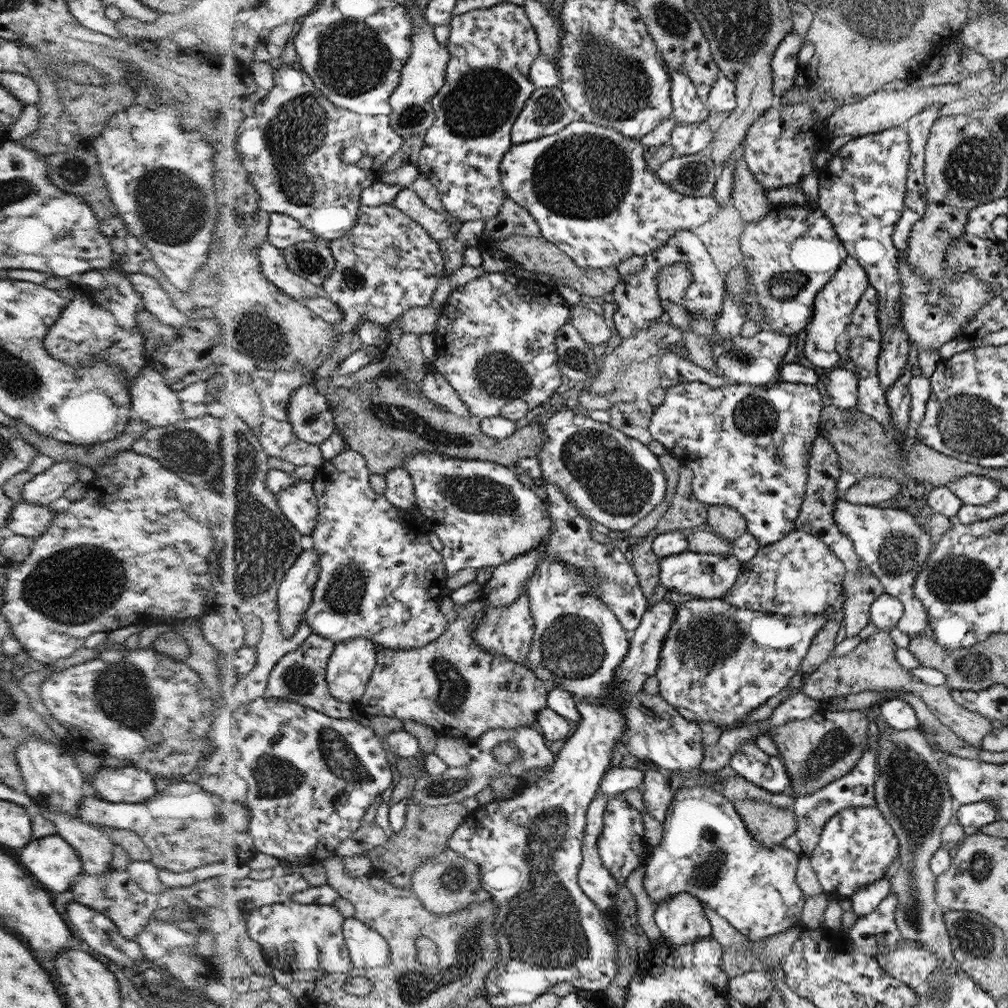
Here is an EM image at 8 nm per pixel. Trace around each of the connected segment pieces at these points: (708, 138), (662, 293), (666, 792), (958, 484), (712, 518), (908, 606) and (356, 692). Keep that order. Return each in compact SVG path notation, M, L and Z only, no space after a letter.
M711 120L701 123L676 123L669 143L674 146L677 156L688 156L703 151L713 140Z
M682 263L668 265L658 271L657 294L662 301L680 304L692 280L694 277L686 265Z
M643 770L644 784L638 789L644 801L645 812L649 812L658 822L664 822L673 790L669 787L667 773Z
M975 474L955 478L946 486L963 500L963 504L974 506L991 503L1002 490L998 481L988 476L976 476Z
M712 504L707 507L707 523L714 533L733 542L747 531L746 521L742 514L727 504Z
M842 492L834 505L836 526L852 541L854 552L878 578L885 592L902 601L903 615L896 628L904 634L918 634L928 626L927 607L915 595L915 582L933 551L933 536L921 522L906 510L885 508L882 505L855 505L847 501Z
M366 637L337 643L328 669L328 682L336 698L350 703L355 709L367 693L379 663L377 644Z

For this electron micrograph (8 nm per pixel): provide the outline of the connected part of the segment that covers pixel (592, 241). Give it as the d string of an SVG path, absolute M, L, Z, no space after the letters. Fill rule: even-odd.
M583 119L572 121L566 128L556 134L543 136L542 139L531 140L527 143L514 144L511 150L503 156L502 160L502 183L506 190L507 198L511 198L516 204L525 208L532 218L538 223L541 236L560 250L568 254L580 269L600 269L618 267L623 260L632 256L646 257L652 252L658 251L668 240L672 239L680 231L693 231L704 222L708 222L714 214L720 216L719 201L713 194L703 197L684 196L675 189L672 189L658 174L652 174L644 162L644 151L642 143L638 140L625 137L623 133L616 132L616 129L605 127L596 123L584 121Z

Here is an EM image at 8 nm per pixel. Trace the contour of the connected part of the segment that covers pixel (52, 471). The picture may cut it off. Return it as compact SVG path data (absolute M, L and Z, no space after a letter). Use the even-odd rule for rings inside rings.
M76 461L54 462L48 470L26 482L21 492L22 501L44 506L56 502L77 481L80 466Z

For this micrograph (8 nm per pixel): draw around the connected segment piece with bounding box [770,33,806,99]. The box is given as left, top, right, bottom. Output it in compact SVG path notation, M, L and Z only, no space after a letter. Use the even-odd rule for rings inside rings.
M790 33L776 49L770 64L774 72L776 99L794 87L800 66L797 58L805 42L805 36Z

